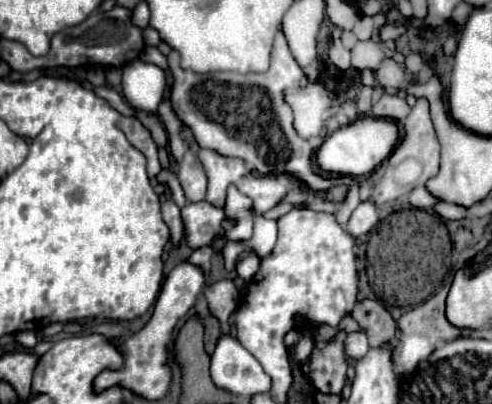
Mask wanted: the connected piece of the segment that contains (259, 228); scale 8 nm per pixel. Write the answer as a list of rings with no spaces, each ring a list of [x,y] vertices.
[[[261,214],[253,216],[253,234],[247,240],[239,240],[245,248],[257,252],[259,258],[267,256],[277,242],[277,220],[267,220]]]

